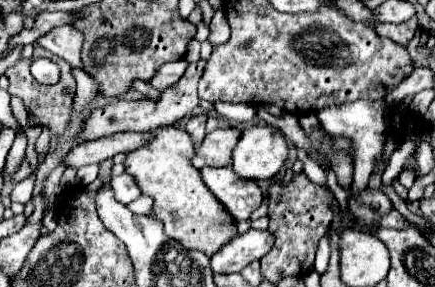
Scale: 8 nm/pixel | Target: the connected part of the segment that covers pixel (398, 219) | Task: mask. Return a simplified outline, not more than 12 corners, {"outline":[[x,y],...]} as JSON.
{"outline":[[391,211],[379,221],[379,225],[389,225],[393,229],[415,227],[399,211]]}

